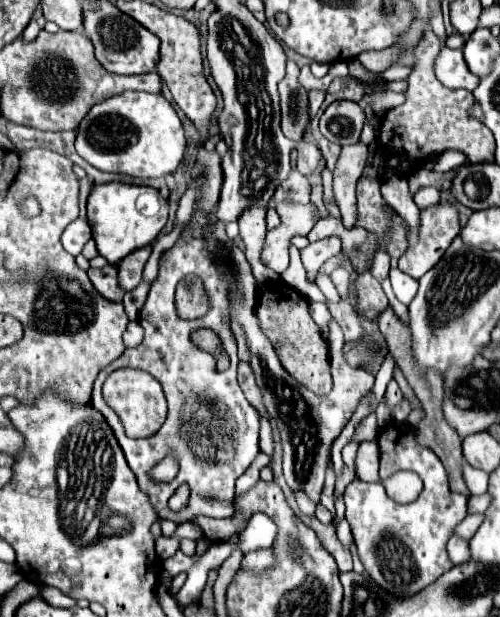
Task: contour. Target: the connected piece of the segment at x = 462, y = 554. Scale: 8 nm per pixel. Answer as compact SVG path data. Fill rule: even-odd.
M453 535L447 542L447 554L453 566L465 564L469 560L469 550L467 550L467 540L461 540L459 536Z

